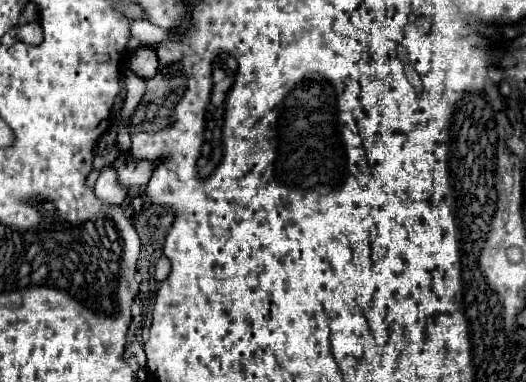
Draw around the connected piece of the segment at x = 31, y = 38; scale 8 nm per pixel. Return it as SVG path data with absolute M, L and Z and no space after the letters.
M30 22L30 24L22 24L18 28L18 34L16 38L20 42L26 42L26 44L32 44L32 46L38 46L42 42L42 26L38 22Z

